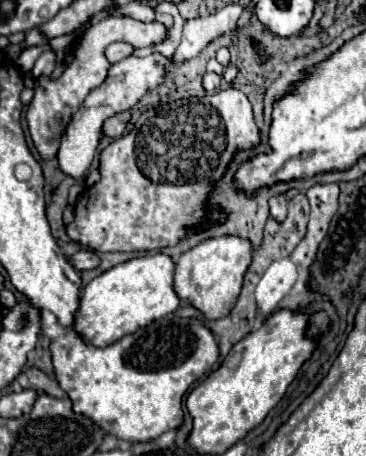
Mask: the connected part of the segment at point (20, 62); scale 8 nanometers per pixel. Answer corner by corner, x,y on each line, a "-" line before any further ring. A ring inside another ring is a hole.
44,43
44,45
34,46
26,49
22,53
20,53
20,57
16,59
16,65
18,65
18,69
20,69
22,73
30,71
40,54
47,50
51,50
50,45
47,43

